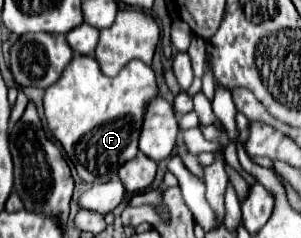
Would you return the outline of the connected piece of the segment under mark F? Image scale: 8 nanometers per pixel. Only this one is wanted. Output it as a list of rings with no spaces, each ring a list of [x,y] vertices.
[[[75,55],[57,83],[45,89],[43,109],[49,131],[63,145],[79,177],[87,183],[107,183],[123,163],[137,155],[143,111],[159,89],[155,73],[141,61],[131,61],[117,77],[105,77],[93,57]]]

